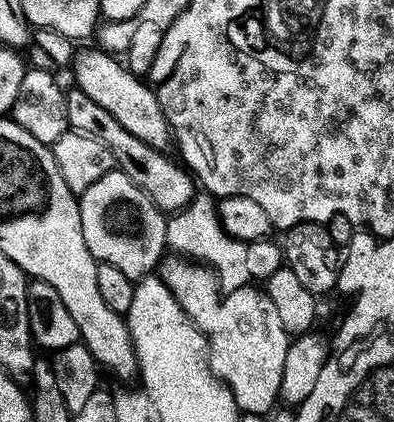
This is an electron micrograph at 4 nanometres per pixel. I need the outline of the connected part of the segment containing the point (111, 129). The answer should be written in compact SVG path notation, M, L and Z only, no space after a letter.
M75 87L71 88L65 94L65 99L69 128L75 133L83 133L103 141L108 147L108 151L112 151L115 166L121 173L128 175L132 179L132 183L139 185L152 199L152 203L156 203L156 207L163 213L167 215L179 213L193 200L196 194L196 181L185 164L179 163L177 160L174 162L173 156L152 148L136 135L132 135L131 131L126 131L95 100L88 99L87 95L84 95L84 91Z

